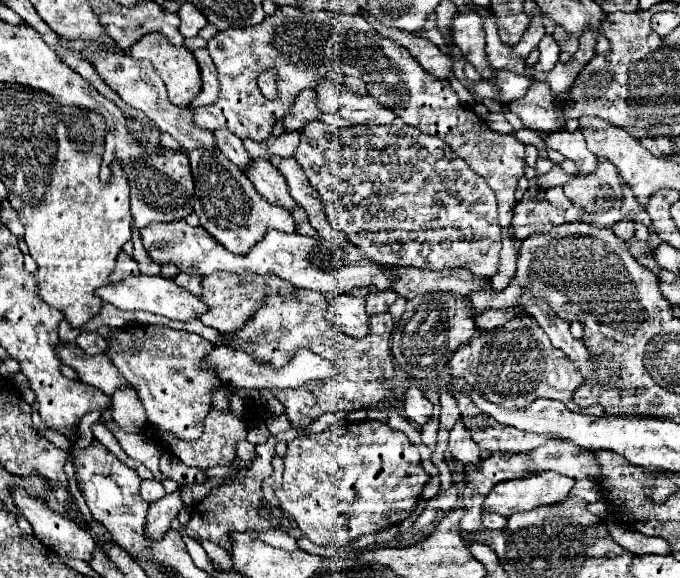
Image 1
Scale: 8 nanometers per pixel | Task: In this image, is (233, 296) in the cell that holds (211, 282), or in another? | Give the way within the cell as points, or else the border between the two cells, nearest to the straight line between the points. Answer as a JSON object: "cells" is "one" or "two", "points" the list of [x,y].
{"cells":"one","points":[[223,292]]}

